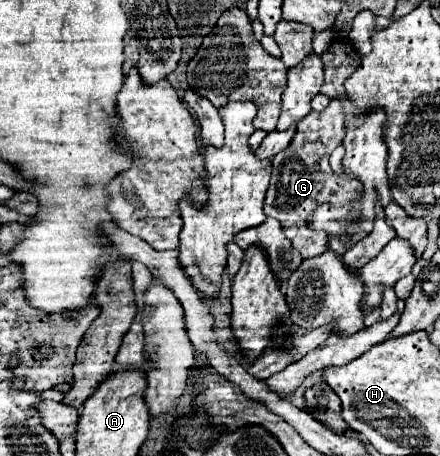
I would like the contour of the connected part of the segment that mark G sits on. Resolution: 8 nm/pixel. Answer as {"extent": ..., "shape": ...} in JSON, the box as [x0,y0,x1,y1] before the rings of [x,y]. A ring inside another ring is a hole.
{"extent":[265,99,363,259],"shape":[[[333,99],[325,111],[311,111],[305,119],[297,123],[297,133],[291,145],[275,157],[271,187],[265,197],[265,215],[281,223],[285,235],[293,241],[293,247],[303,259],[317,257],[327,251],[327,235],[323,231],[311,231],[307,227],[307,215],[319,205],[331,203],[335,207],[355,207],[363,197],[363,185],[347,175],[335,175],[329,167],[329,155],[341,145],[345,135],[345,113],[339,99]],[[319,165],[319,169],[315,169]]]}

